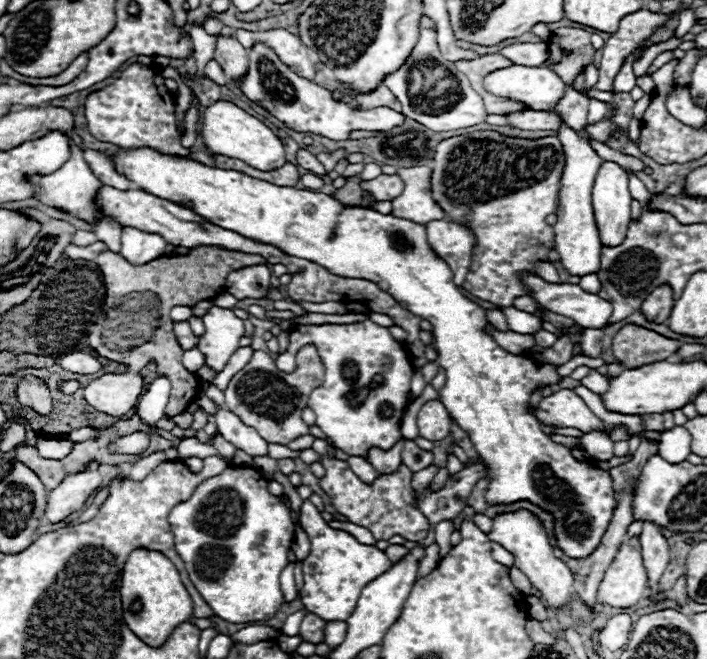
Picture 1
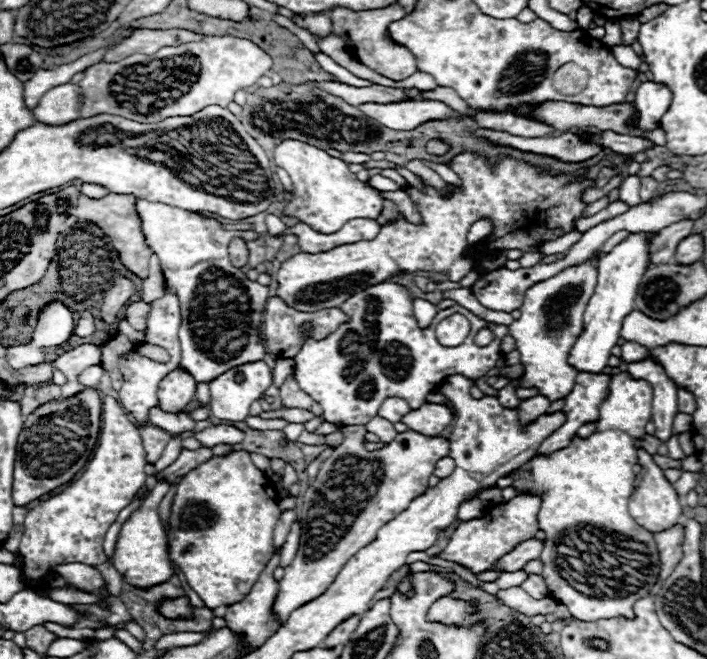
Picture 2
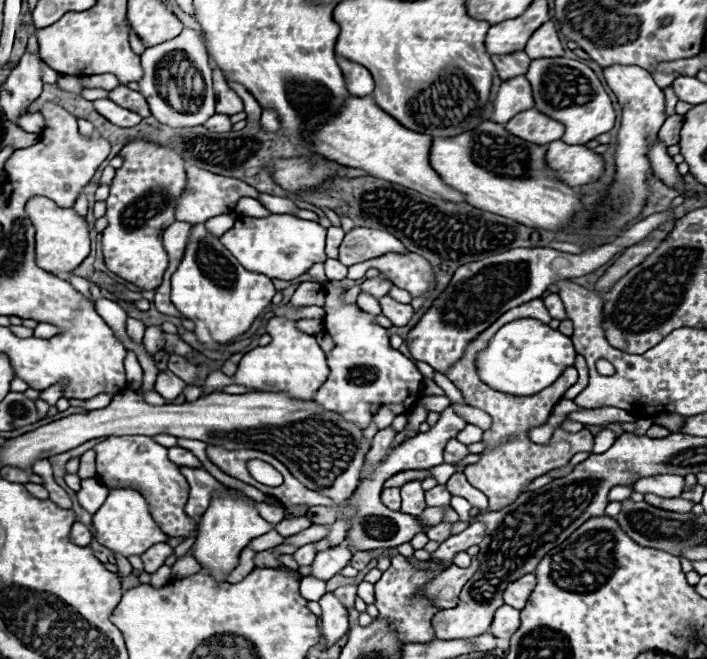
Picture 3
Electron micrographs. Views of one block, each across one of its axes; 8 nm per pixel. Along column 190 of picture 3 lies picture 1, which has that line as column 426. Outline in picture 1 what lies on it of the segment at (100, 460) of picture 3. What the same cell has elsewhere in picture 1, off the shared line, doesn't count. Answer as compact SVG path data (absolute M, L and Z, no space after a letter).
M316 438L312 448L320 452L321 464L326 470L324 478L320 478L320 486L328 494L334 508L342 516L346 516L348 522L368 528L376 540L388 540L392 536L402 536L404 540L418 542L426 538L428 520L418 508L414 508L414 494L410 488L412 472L404 464L398 468L398 472L390 476L378 476L378 480L372 486L368 486L350 470L346 461L329 456L324 440Z

